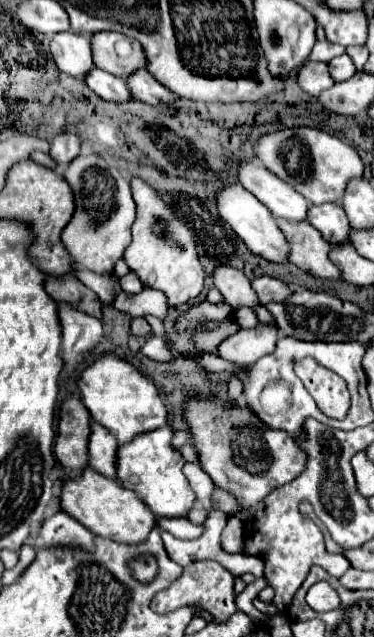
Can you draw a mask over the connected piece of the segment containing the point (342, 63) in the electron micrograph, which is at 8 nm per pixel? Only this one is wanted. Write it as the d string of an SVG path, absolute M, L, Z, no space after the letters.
M343 54L343 56L337 56L329 62L329 72L335 82L343 82L343 80L349 80L357 72L357 68L351 62L351 58L347 54Z

